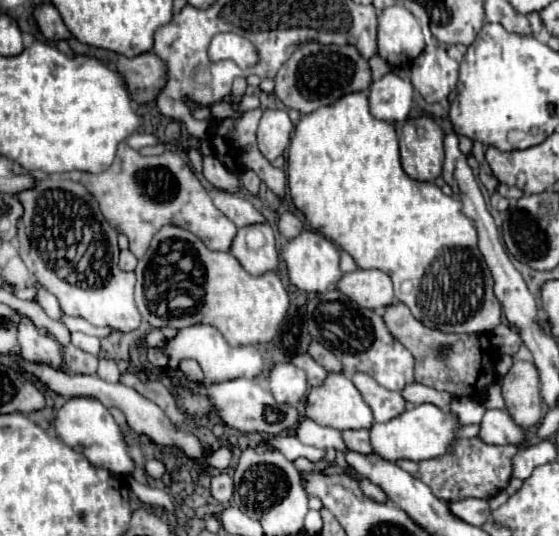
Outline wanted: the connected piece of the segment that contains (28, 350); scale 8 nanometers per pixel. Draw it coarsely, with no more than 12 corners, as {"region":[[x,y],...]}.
{"region":[[19,315],[21,357],[63,365],[59,341]]}

